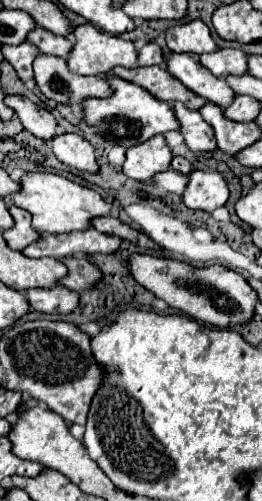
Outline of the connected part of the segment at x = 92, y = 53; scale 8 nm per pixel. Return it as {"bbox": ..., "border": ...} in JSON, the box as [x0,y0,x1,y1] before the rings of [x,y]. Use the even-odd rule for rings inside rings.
{"bbox":[66,24,138,76],"border":[[[92,24],[74,28],[76,44],[66,62],[72,72],[82,76],[108,76],[112,68],[138,66],[138,50],[134,42],[106,34]]]}

